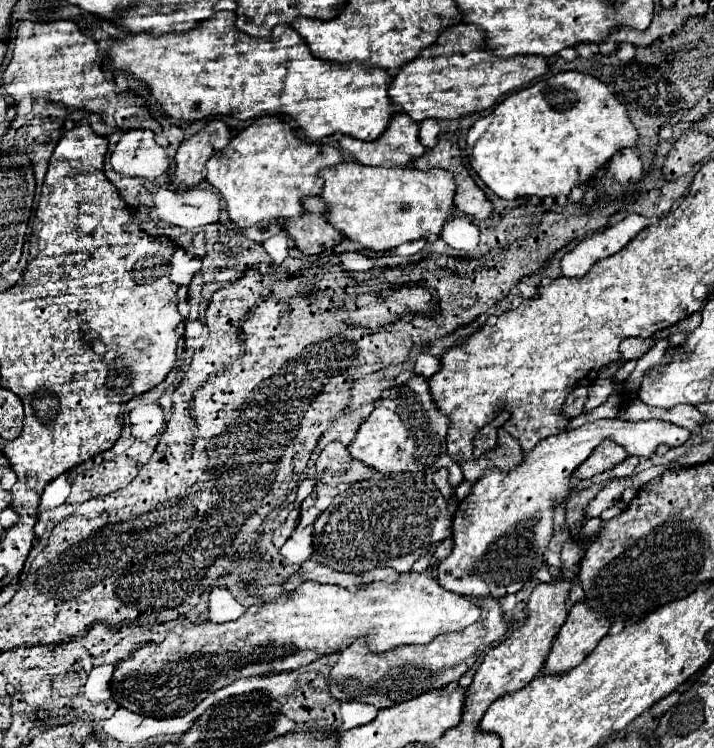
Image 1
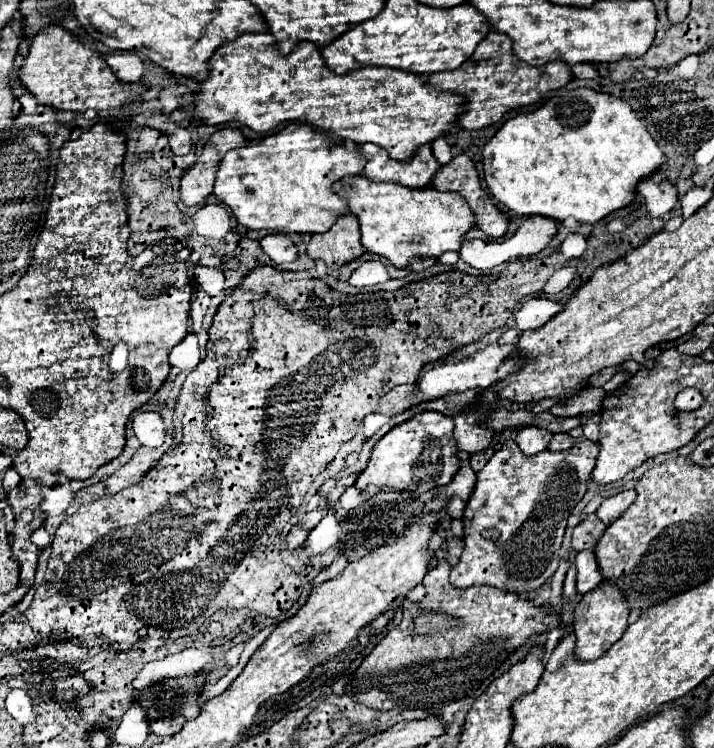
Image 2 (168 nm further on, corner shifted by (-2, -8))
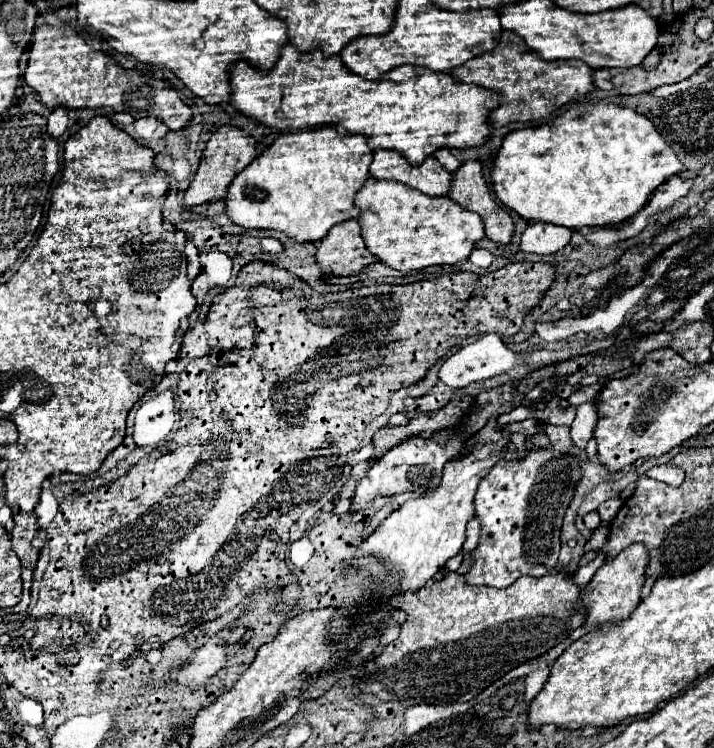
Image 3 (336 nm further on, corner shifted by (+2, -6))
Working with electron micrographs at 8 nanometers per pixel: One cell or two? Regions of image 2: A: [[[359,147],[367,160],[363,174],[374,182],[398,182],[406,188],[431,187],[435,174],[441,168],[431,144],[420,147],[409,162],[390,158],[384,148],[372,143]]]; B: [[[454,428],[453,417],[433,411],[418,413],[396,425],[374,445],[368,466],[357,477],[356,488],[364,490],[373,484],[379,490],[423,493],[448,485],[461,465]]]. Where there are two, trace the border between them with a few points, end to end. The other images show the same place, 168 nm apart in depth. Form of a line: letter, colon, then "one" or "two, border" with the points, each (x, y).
A: one
B: one

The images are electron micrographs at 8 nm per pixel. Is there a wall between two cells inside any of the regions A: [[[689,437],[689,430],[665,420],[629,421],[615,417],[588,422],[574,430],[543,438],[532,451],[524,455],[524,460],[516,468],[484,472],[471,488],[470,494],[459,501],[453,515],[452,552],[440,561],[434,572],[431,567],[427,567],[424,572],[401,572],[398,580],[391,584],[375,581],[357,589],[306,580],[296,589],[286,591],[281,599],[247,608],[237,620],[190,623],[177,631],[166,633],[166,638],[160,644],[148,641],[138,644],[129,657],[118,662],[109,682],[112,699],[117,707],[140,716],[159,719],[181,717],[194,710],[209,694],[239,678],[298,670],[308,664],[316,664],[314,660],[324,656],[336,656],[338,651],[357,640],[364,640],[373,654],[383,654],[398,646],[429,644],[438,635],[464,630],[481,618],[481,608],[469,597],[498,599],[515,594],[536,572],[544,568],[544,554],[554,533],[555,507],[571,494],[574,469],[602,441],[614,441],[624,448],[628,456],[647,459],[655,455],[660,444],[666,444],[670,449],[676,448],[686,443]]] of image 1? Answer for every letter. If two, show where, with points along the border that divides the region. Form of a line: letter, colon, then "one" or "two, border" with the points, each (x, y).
A: two, border (434, 572), (436, 580), (443, 587), (465, 594), (468, 597)

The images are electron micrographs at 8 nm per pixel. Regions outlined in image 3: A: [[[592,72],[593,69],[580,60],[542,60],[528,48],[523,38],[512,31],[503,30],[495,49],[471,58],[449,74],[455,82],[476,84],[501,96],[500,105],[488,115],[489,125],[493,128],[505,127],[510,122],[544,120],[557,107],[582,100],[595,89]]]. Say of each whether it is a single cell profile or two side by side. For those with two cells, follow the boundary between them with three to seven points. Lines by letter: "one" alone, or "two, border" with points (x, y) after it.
A: one

